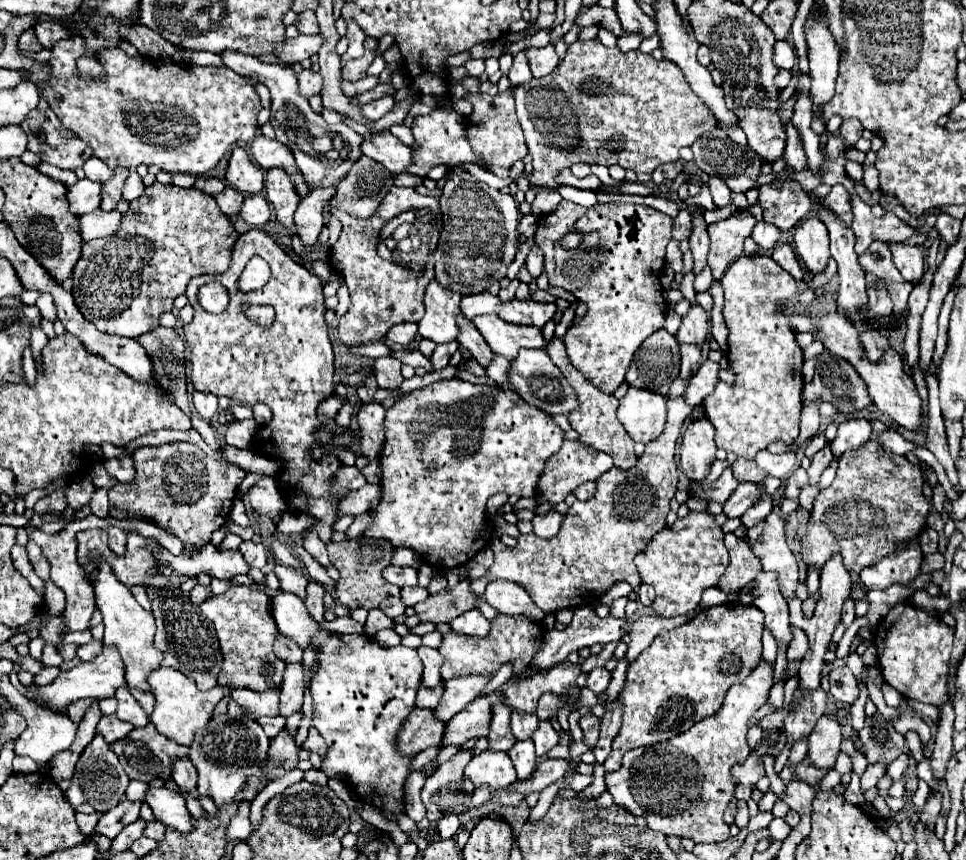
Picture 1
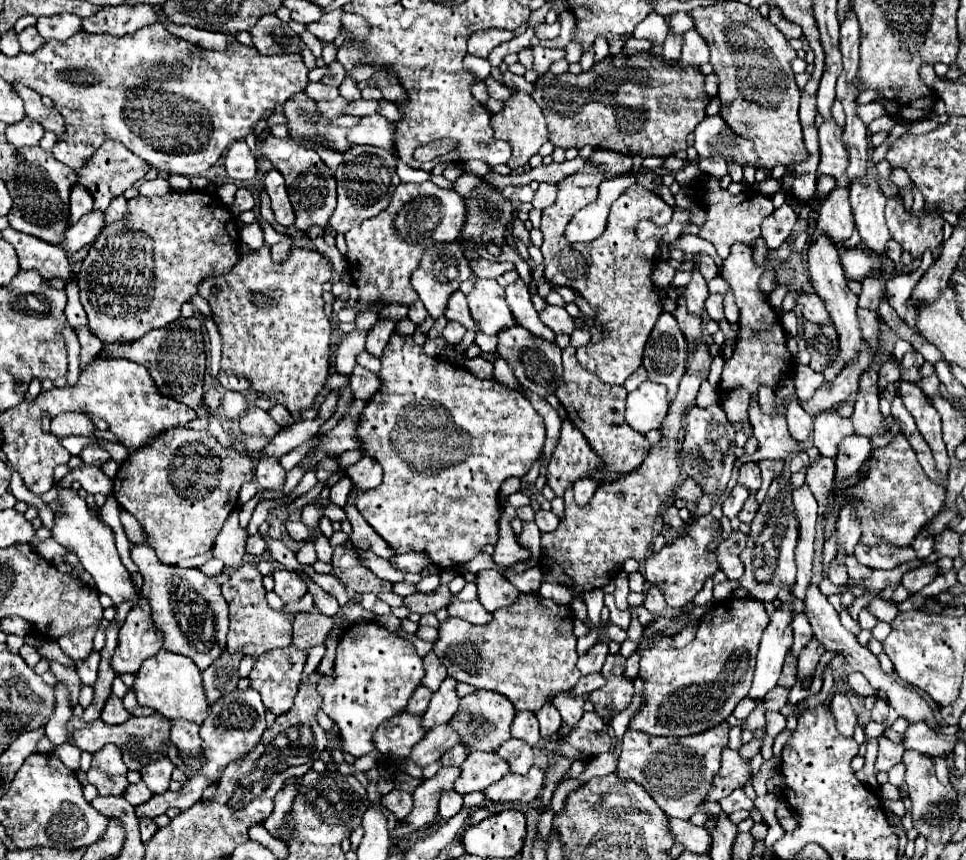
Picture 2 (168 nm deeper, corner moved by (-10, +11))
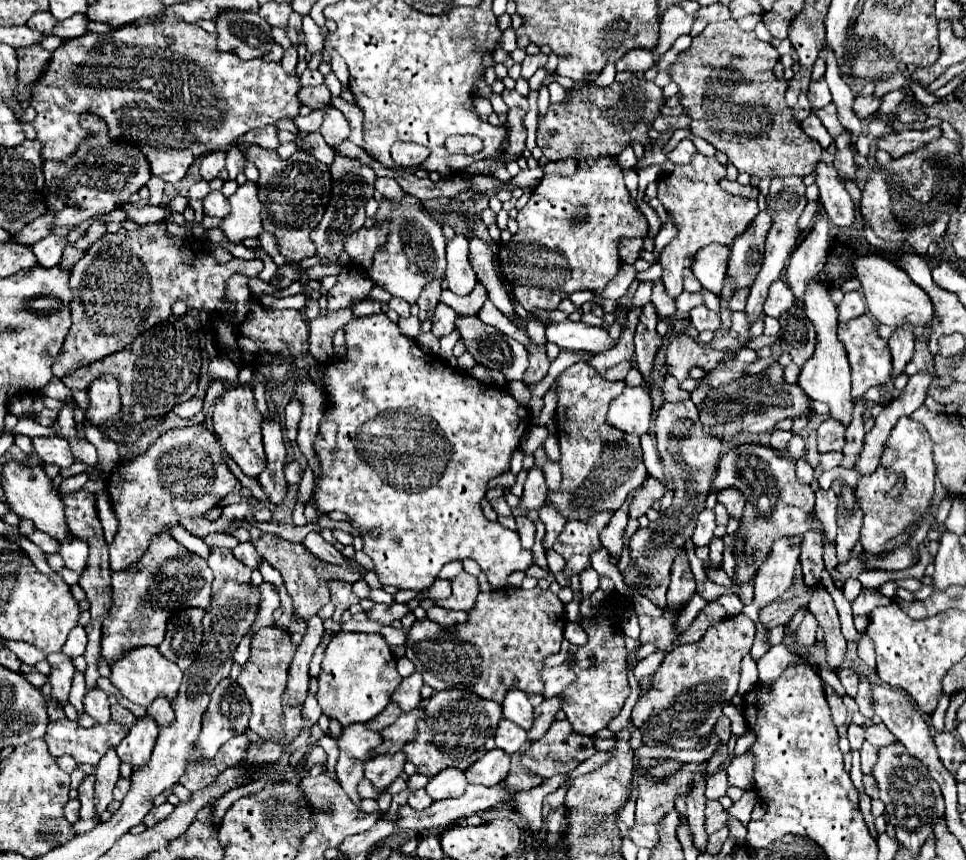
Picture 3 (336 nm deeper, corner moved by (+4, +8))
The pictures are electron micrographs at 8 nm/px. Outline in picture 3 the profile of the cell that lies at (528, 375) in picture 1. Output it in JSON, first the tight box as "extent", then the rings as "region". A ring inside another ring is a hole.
{"extent":[455,316,527,380],"region":[[[457,316],[455,330],[477,364],[503,372],[507,380],[523,380],[527,350],[519,342],[495,332],[493,326],[483,324],[477,316]]]}

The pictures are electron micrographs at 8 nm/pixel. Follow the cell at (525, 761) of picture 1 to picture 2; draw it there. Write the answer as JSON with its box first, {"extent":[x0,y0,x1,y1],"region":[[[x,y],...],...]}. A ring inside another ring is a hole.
{"extent":[497,739,533,775],"region":[[[511,739],[507,743],[503,743],[497,753],[509,761],[511,765],[511,773],[519,773],[519,775],[525,775],[529,771],[529,767],[533,765],[533,749],[525,743],[525,741],[519,741],[519,739]]]}

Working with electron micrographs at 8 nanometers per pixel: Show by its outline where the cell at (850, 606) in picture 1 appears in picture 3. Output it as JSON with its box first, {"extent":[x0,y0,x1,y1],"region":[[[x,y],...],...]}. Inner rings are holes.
{"extent":[815,490,837,540],"region":[[[817,490],[815,492],[815,514],[825,526],[825,534],[829,540],[835,538],[837,532],[837,496],[833,490]]]}

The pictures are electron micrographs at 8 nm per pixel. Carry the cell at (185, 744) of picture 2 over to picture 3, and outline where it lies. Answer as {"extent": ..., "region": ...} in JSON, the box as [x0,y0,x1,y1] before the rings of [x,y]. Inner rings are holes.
{"extent":[147,696,173,726],"region":[[[159,696],[157,700],[153,700],[153,704],[147,708],[147,714],[153,716],[159,726],[165,726],[165,724],[173,722],[173,708],[171,708],[169,700],[163,698],[163,696]]]}

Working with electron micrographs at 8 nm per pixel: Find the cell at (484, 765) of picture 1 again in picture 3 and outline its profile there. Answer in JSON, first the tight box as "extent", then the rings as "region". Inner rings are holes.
{"extent":[425,768,467,800],"region":[[[445,768],[445,772],[439,772],[437,776],[433,776],[427,786],[425,792],[429,792],[429,796],[433,800],[445,800],[445,798],[457,798],[461,796],[461,792],[465,790],[467,780],[463,770],[457,768]]]}

